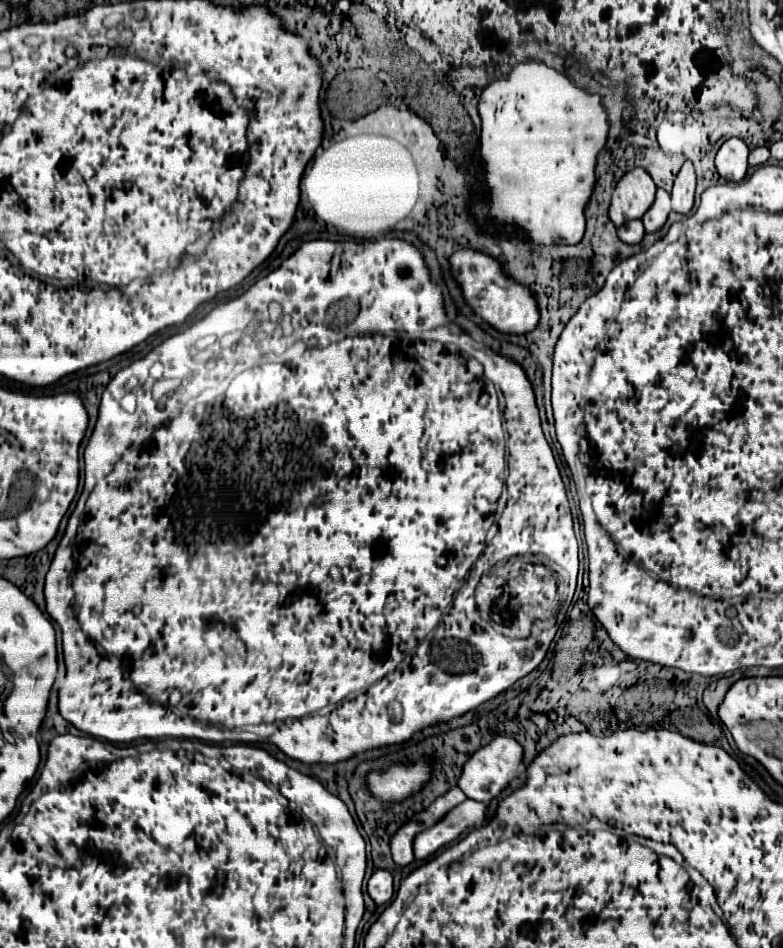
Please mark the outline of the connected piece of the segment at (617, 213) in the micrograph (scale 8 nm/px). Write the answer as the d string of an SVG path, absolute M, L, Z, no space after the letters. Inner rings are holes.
M644 169L628 171L616 185L610 205L610 219L616 227L626 225L632 219L642 219L652 207L656 185Z

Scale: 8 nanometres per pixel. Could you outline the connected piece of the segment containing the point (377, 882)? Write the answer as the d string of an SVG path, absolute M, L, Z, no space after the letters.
M384 869L374 871L374 875L368 881L368 895L376 905L384 905L392 897L392 875Z

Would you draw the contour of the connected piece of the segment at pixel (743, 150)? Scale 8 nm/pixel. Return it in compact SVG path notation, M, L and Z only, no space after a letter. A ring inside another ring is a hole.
M738 137L728 139L716 155L716 171L726 181L734 181L734 183L742 181L748 171L748 153L750 149L742 139Z

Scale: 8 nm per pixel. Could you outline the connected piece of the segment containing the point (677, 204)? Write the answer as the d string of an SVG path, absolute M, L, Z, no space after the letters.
M686 161L672 189L672 209L676 213L690 213L694 205L694 189L696 189L696 173L694 173L692 163Z

